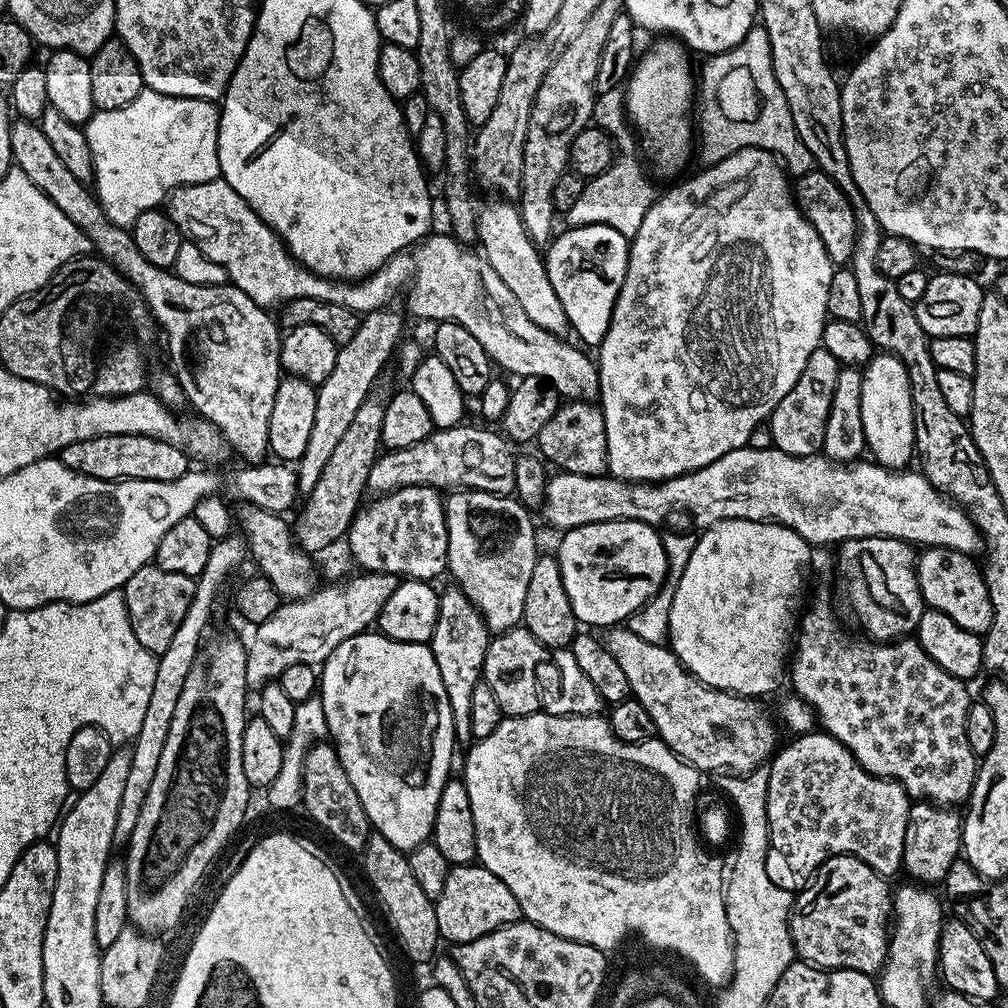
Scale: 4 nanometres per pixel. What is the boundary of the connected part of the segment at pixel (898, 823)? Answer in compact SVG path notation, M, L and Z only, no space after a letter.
M813 730L792 738L788 745L781 747L779 751L771 757L770 763L767 765L768 770L768 793L766 794L766 818L768 819L768 839L770 841L770 852L773 857L776 856L784 864L776 864L769 862L766 866L766 874L770 874L770 878L774 882L774 886L782 886L782 890L793 894L800 891L805 884L811 880L812 875L816 873L816 869L822 866L822 862L826 862L832 856L853 856L862 862L870 865L879 876L892 878L895 872L899 873L902 868L902 842L906 838L906 822L908 821L908 806L910 797L904 788L896 780L884 780L880 776L870 774L859 762L854 758L854 754L842 742L838 742L832 736L823 730Z

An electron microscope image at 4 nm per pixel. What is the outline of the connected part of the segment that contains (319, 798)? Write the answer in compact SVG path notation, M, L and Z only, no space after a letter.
M313 743L308 749L304 759L302 808L303 811L308 811L342 847L349 848L356 854L363 853L370 835L368 815L354 786L350 786L350 778L346 778L346 770L331 743Z

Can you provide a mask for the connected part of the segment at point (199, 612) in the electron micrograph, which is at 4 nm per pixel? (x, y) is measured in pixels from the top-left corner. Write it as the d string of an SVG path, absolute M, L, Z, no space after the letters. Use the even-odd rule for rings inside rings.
M229 534L215 541L210 550L210 558L206 558L206 570L196 580L196 592L190 602L190 610L186 610L186 618L182 618L182 626L174 633L170 646L159 653L154 670L154 691L150 693L150 703L146 705L146 715L142 718L136 739L131 741L132 757L130 771L126 778L126 786L122 793L122 803L118 805L118 819L114 822L113 845L127 845L134 834L134 826L138 826L138 817L142 814L142 805L150 795L150 785L154 782L154 774L158 770L158 762L162 759L162 749L166 747L166 736L174 719L178 698L182 695L190 668L194 666L196 655L200 652L204 636L204 627L212 616L212 603L220 592L220 587L228 575L249 555L248 542L243 535Z

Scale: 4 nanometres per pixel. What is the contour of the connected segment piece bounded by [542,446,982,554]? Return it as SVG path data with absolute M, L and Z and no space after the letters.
M745 446L743 448L739 448L738 450L730 450L730 454L722 454L722 458L718 458L714 462L710 462L710 466L702 466L701 468L699 468L698 470L694 470L693 472L683 472L681 476L675 476L674 478L670 478L669 480L649 482L646 484L634 484L631 480L617 480L616 477L611 474L605 474L603 476L583 476L582 474L570 474L569 472L557 471L555 475L553 475L551 479L549 479L548 484L544 488L542 505L544 504L545 518L548 519L554 527L560 528L559 530L567 530L570 528L577 528L578 526L586 526L587 524L593 524L594 522L610 522L611 520L641 520L642 522L646 522L647 524L653 526L660 526L660 523L662 523L663 520L670 519L671 516L675 514L675 512L681 512L682 515L689 516L689 518L697 524L697 529L700 530L709 528L710 525L717 524L718 522L722 522L723 520L733 520L734 518L742 518L743 520L771 520L778 524L785 524L786 527L794 529L794 531L796 531L797 534L799 534L805 542L813 546L819 546L819 544L833 544L833 546L839 546L846 540L857 540L858 538L866 538L867 536L885 536L886 538L898 538L899 540L907 540L908 543L913 546L927 546L929 548L949 548L950 550L954 550L955 552L963 552L965 554L976 554L976 552L979 553L981 551L982 541L980 539L980 531L977 530L977 528L974 526L974 522L965 514L965 512L963 512L963 510L959 506L952 503L952 501L949 500L947 496L942 495L942 493L939 492L932 485L932 483L927 480L926 477L924 477L923 472L919 470L893 470L890 468L883 468L883 466L875 462L867 462L868 464L864 463L865 462L833 462L823 454L817 454L815 456L791 456L790 454L786 454L782 450L778 450L774 446L767 448L766 450L754 450L753 448Z

